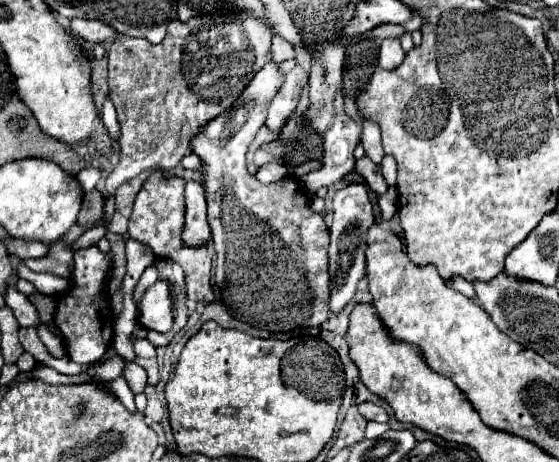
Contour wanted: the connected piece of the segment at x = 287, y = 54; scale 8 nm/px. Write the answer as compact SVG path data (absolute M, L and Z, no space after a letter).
M274 36L274 42L272 42L272 52L274 52L274 62L284 62L284 60L292 60L296 58L296 52L294 52L294 46L288 44L282 36Z

